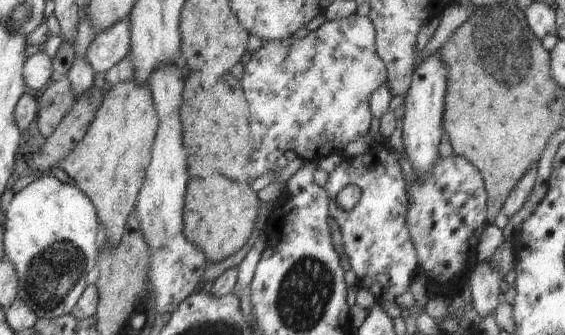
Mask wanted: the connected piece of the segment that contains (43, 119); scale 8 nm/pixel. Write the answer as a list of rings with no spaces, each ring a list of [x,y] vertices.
[[[68,76],[50,83],[38,94],[39,106],[36,122],[39,131],[46,137],[52,136],[56,126],[72,110],[76,100]]]

